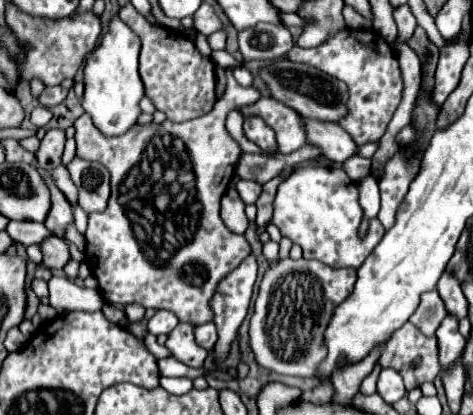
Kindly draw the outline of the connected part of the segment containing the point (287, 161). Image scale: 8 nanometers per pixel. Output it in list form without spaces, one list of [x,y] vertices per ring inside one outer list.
[[[304,144],[302,148],[298,148],[292,154],[270,154],[270,156],[262,156],[262,154],[242,154],[242,158],[238,160],[236,166],[236,174],[242,180],[254,180],[258,184],[266,184],[268,180],[272,180],[274,176],[278,176],[284,168],[294,166],[302,160],[310,160],[320,156],[320,150],[314,148],[312,144]]]

